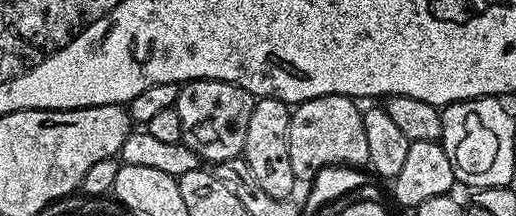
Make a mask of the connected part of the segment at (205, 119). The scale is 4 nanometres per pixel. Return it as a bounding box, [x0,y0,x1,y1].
[177,78,255,164]

